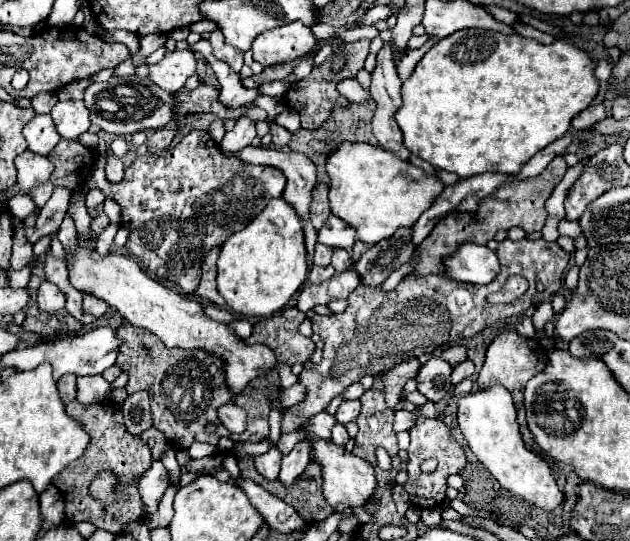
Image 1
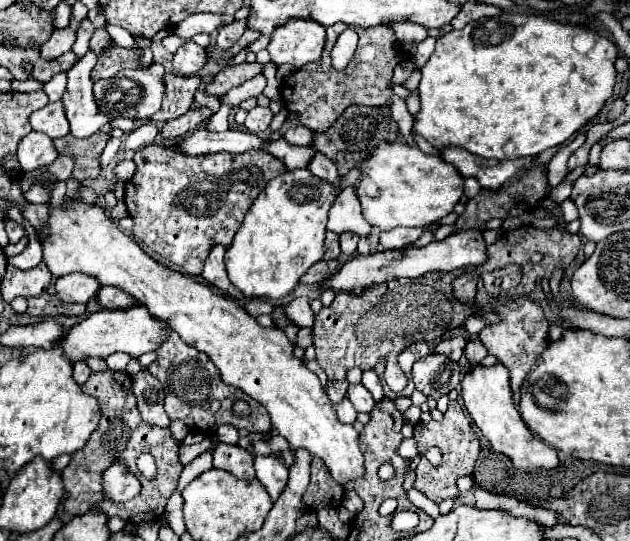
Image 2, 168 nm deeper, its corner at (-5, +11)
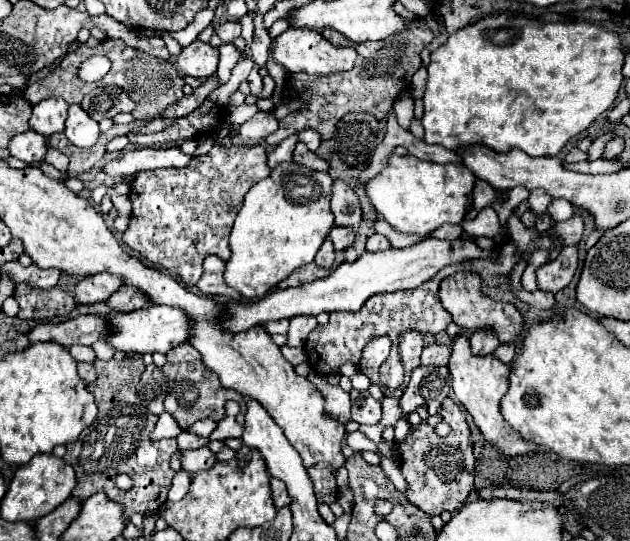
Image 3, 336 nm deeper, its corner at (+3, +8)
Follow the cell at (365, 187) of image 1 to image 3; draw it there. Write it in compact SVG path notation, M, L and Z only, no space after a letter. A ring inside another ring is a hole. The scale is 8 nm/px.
M390 155L388 165L366 183L366 197L378 217L390 223L398 233L428 235L444 223L460 223L466 207L472 203L474 173L458 163L428 163L414 155Z

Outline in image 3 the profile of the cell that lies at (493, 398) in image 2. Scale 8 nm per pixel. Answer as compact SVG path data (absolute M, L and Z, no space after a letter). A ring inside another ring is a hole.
M460 335L452 343L452 357L450 357L448 369L452 375L452 389L456 399L472 415L474 425L480 429L480 433L488 443L492 443L506 455L524 455L538 449L534 443L526 443L518 433L514 433L514 429L510 429L500 415L500 399L508 391L508 375L510 375L510 367L506 363L500 363L492 355L486 355L486 357L472 355L468 339Z

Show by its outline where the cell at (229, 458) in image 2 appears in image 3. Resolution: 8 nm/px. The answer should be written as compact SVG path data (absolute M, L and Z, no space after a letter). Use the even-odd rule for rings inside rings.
M208 447L182 453L182 469L188 471L190 475L196 475L200 471L210 471L214 465L216 465L216 455Z

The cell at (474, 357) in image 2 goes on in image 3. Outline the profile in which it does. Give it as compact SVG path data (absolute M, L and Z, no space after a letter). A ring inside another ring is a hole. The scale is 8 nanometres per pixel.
M476 331L470 337L470 347L472 347L474 355L490 355L490 353L482 353L482 347L484 347L484 351L494 351L498 345L500 343L491 331Z

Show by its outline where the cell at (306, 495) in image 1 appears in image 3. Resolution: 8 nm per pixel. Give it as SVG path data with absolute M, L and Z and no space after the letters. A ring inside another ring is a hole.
M318 463L308 467L308 475L314 483L314 493L318 503L334 503L336 501L336 479L334 469L328 463Z

